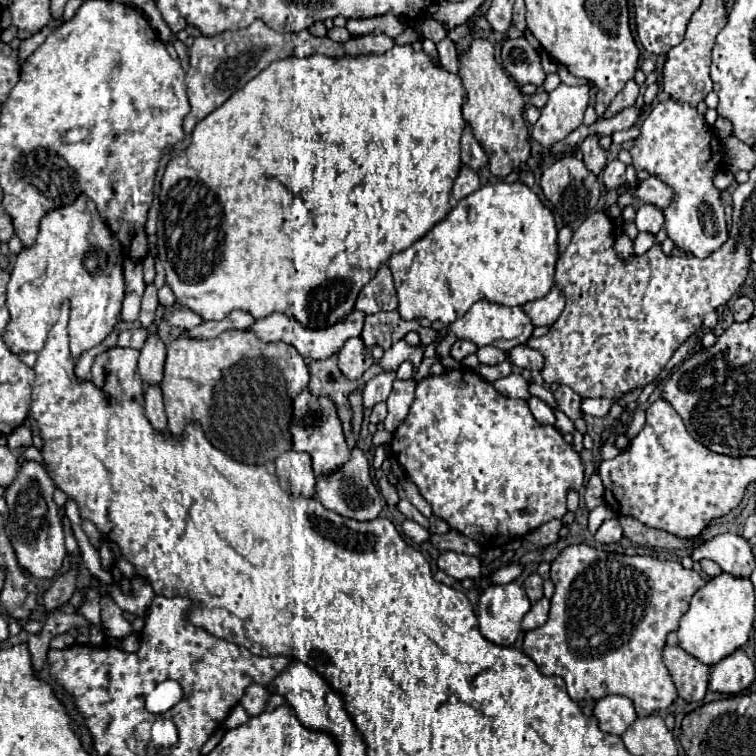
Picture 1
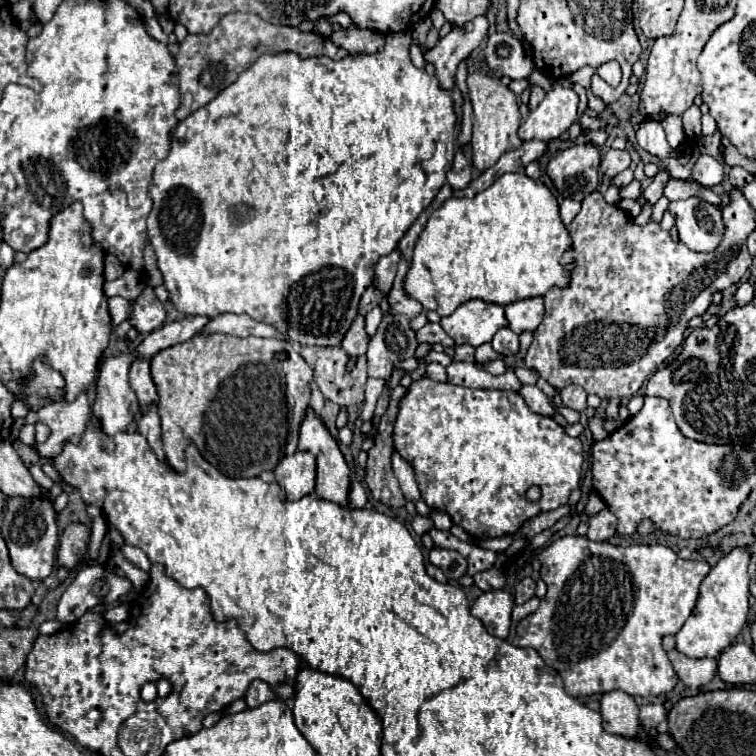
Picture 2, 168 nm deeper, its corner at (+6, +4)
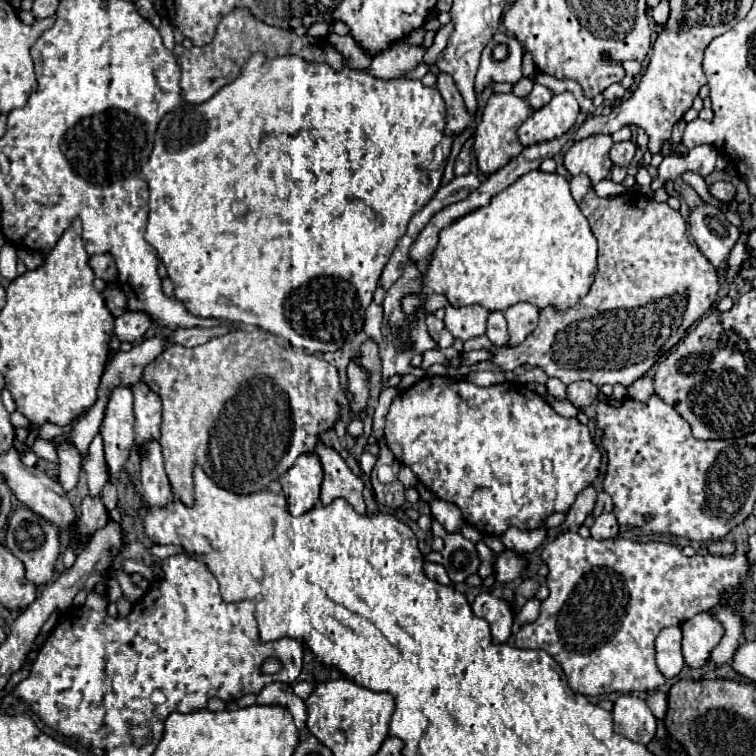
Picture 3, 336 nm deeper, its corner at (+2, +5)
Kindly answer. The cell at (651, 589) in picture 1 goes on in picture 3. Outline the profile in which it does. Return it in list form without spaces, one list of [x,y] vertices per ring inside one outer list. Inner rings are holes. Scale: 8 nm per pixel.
[[[571,531],[547,543],[541,557],[549,567],[549,597],[541,603],[539,619],[519,629],[515,635],[515,645],[519,649],[545,649],[563,667],[569,687],[575,693],[591,697],[613,691],[639,693],[659,689],[665,683],[665,677],[655,663],[657,633],[671,625],[683,625],[701,611],[709,611],[723,599],[723,595],[733,595],[741,583],[741,577],[751,571],[745,553],[733,555],[731,559],[719,555],[685,557],[681,549],[671,543],[635,543],[623,537],[597,541],[593,537],[583,539],[579,533]]]

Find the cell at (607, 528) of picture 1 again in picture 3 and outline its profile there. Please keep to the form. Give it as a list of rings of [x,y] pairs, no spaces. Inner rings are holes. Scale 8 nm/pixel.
[[[613,513],[599,515],[591,527],[593,539],[611,539],[611,537],[617,537],[617,533],[619,533],[619,525]]]

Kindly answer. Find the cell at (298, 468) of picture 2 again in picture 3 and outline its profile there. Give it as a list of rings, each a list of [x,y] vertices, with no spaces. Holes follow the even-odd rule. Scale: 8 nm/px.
[[[315,453],[301,455],[297,463],[279,479],[291,515],[297,517],[319,503],[321,481],[323,481],[323,469]]]

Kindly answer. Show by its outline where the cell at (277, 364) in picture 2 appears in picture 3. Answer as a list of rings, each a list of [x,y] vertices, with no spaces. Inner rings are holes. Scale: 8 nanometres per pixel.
[[[257,327],[213,337],[197,347],[167,347],[143,371],[141,379],[163,403],[161,451],[173,497],[193,505],[193,469],[199,465],[219,487],[235,495],[265,491],[267,485],[289,471],[303,453],[313,453],[319,437],[333,429],[339,417],[339,375],[327,361],[283,345],[275,335]]]

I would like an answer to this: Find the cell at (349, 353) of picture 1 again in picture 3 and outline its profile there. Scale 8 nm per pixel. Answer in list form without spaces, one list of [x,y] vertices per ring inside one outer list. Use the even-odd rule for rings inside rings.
[[[371,303],[365,313],[365,333],[373,341],[381,341],[381,323],[383,323],[383,307]]]

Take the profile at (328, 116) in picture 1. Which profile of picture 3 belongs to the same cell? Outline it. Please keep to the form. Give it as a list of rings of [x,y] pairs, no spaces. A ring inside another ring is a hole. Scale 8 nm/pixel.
[[[255,53],[251,57],[251,61],[247,61],[243,67],[241,67],[241,73],[235,81],[231,81],[229,85],[225,85],[221,91],[217,91],[209,101],[205,103],[199,103],[199,105],[185,105],[185,107],[177,107],[173,111],[169,111],[159,127],[157,127],[157,133],[155,133],[155,145],[153,145],[153,151],[151,151],[151,157],[149,157],[149,163],[143,167],[143,179],[147,181],[149,185],[149,193],[151,193],[151,199],[149,199],[149,223],[147,223],[147,241],[157,249],[159,253],[159,259],[163,261],[165,269],[167,269],[167,275],[173,279],[175,283],[175,297],[179,301],[185,303],[185,307],[197,315],[197,317],[215,317],[215,319],[225,319],[225,321],[231,321],[231,323],[245,323],[245,325],[255,325],[263,331],[269,331],[277,337],[283,337],[285,341],[291,343],[293,349],[305,349],[309,353],[325,353],[325,351],[339,351],[343,347],[349,347],[351,341],[355,339],[355,335],[361,335],[363,333],[363,321],[365,321],[365,309],[367,305],[373,301],[373,293],[379,285],[379,277],[381,277],[381,271],[383,267],[387,265],[391,253],[393,253],[393,247],[397,245],[397,241],[405,235],[407,231],[407,223],[409,219],[421,211],[425,207],[425,203],[435,195],[435,191],[439,189],[441,185],[441,171],[427,171],[429,163],[433,161],[433,149],[439,145],[439,141],[443,139],[443,129],[445,129],[445,103],[441,99],[441,93],[437,91],[437,87],[423,87],[421,81],[411,81],[411,79],[389,79],[389,81],[383,81],[383,79],[377,79],[373,77],[369,71],[353,71],[349,67],[343,67],[343,71],[333,71],[329,65],[315,65],[315,63],[305,63],[303,59],[297,59],[295,55],[285,55],[285,57],[277,57],[273,61],[265,61],[265,55],[263,53]]]

